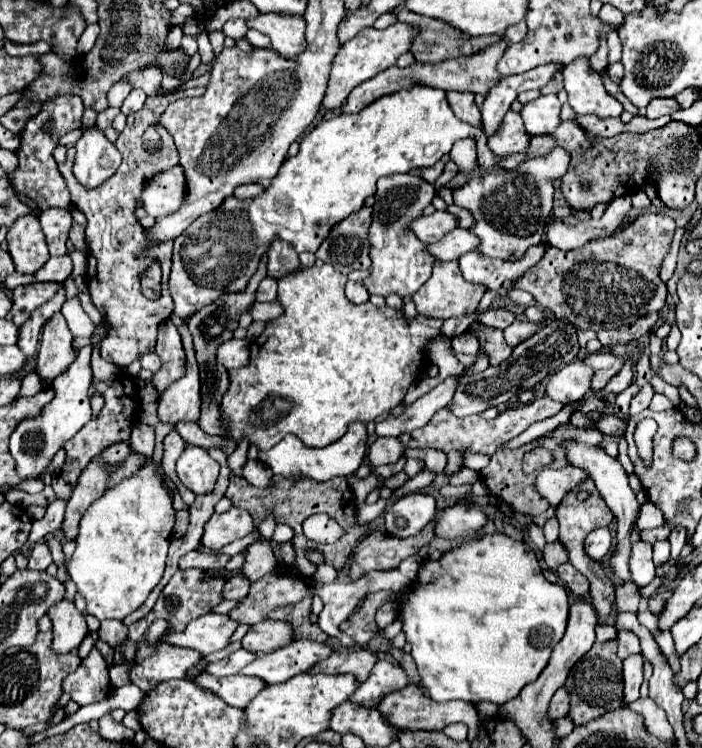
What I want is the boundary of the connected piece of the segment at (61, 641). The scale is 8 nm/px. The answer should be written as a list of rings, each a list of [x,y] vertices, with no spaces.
[[[67,599],[51,607],[49,611],[53,619],[53,647],[57,653],[71,653],[77,649],[83,641],[83,637],[89,633],[87,623],[83,615],[75,609],[75,605]]]

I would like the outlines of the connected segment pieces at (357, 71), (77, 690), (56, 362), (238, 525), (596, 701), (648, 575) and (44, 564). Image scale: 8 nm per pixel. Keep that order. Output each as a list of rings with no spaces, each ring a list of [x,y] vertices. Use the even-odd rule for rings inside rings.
[[[397,21],[395,25],[391,25],[387,29],[367,27],[367,29],[359,31],[347,43],[343,43],[339,53],[335,55],[335,63],[333,63],[333,69],[331,69],[327,95],[323,99],[323,107],[325,109],[341,107],[345,103],[345,99],[349,97],[349,93],[357,85],[361,85],[363,81],[367,81],[371,77],[375,77],[379,71],[389,69],[391,65],[395,65],[397,59],[411,49],[411,35],[415,35],[415,31],[411,31],[411,27],[407,27],[407,23],[399,23]]]
[[[93,649],[83,659],[81,667],[75,673],[67,675],[67,679],[63,681],[63,691],[67,691],[71,695],[71,699],[77,701],[79,705],[89,705],[89,703],[101,701],[111,691],[107,671],[109,671],[109,667],[107,667],[105,659],[101,657],[99,649]]]
[[[57,311],[45,325],[43,325],[43,333],[41,333],[41,347],[39,347],[39,353],[37,353],[37,371],[39,375],[47,381],[47,387],[51,385],[51,381],[63,371],[67,369],[73,361],[75,361],[75,351],[71,347],[71,341],[73,341],[73,335],[67,327],[67,321],[63,317],[61,311]]]
[[[229,509],[227,513],[215,513],[207,525],[205,525],[205,533],[203,533],[203,547],[211,549],[211,551],[221,551],[225,545],[233,543],[235,539],[247,537],[249,533],[255,531],[255,523],[251,519],[251,515],[247,515],[247,511],[243,509]]]
[[[617,641],[595,643],[569,671],[565,689],[571,695],[567,717],[571,717],[575,725],[589,723],[591,719],[599,719],[609,711],[621,709],[623,705],[619,705],[619,699],[623,699],[623,661],[617,657]]]
[[[643,541],[633,543],[633,555],[629,560],[632,581],[640,588],[649,585],[655,577],[655,565],[651,561],[651,547]]]
[[[37,543],[37,545],[33,547],[31,557],[29,557],[29,569],[43,571],[43,569],[47,569],[51,563],[53,563],[53,557],[51,557],[49,545],[47,545],[47,543]]]

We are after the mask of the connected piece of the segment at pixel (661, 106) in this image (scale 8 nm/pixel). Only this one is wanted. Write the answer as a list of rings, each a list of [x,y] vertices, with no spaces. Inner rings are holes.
[[[653,99],[647,109],[645,109],[645,117],[647,119],[657,119],[661,115],[671,115],[679,109],[679,103],[675,99]]]

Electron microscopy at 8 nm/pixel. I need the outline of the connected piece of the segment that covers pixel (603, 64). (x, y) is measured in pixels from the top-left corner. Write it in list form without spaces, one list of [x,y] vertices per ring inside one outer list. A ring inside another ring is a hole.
[[[601,37],[600,39],[600,47],[595,53],[595,55],[590,57],[590,66],[593,70],[598,72],[599,74],[602,73],[608,66],[608,45],[607,45],[607,38]]]

